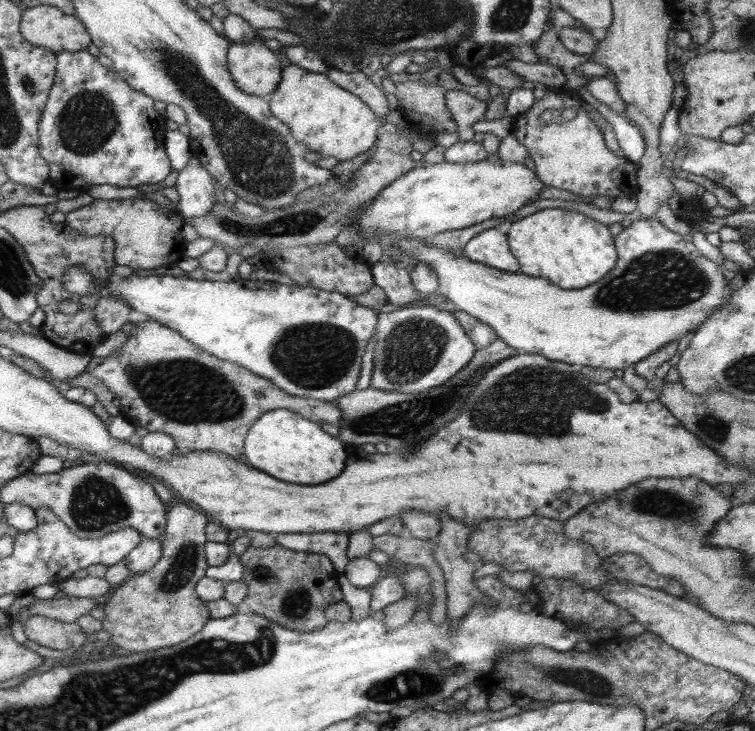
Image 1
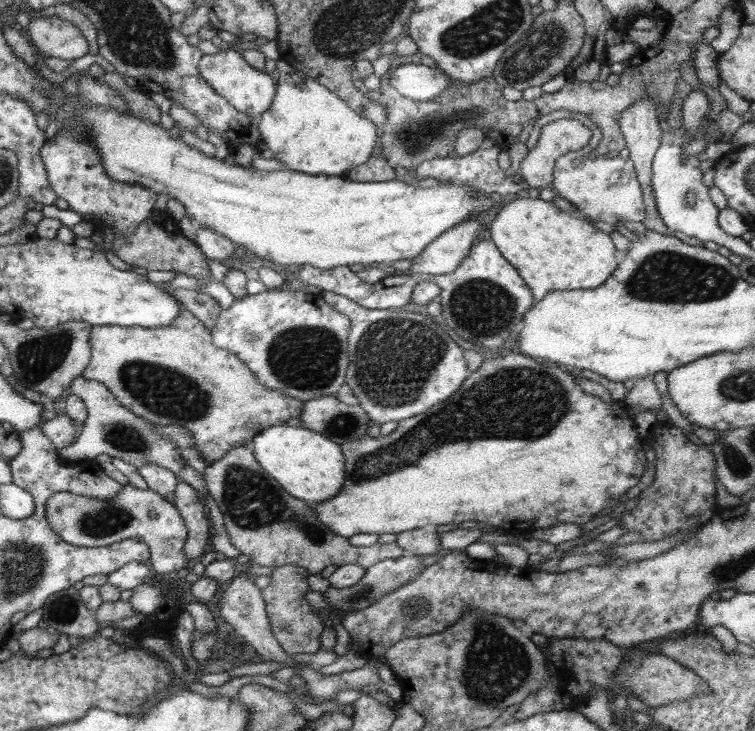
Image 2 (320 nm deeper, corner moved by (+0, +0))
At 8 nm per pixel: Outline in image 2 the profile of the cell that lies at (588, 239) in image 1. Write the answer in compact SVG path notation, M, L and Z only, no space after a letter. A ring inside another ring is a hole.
M522 194L518 199L511 200L504 207L498 208L492 226L490 226L491 241L508 262L520 270L520 276L528 284L534 300L542 300L552 290L581 290L600 286L604 280L617 269L616 247L609 234L597 229L593 222L580 218L576 214L566 213L553 202L540 198L531 198Z

